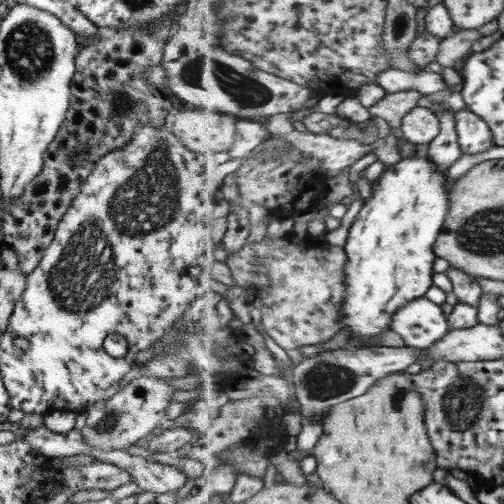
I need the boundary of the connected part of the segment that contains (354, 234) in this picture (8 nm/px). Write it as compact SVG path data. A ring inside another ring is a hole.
M429 146L417 147L411 158L401 159L395 166L387 166L373 185L372 194L364 197L356 220L349 229L344 249L348 256L344 274L348 291L343 301L344 328L351 331L351 339L369 338L392 330L392 320L398 308L425 296L434 285L434 262L438 258L435 243L450 212L448 176L427 158Z

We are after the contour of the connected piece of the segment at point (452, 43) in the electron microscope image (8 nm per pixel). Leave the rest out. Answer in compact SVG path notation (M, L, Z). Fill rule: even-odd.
M476 29L460 30L458 33L451 34L442 40L441 52L436 61L442 67L453 68L459 60L468 59L473 54L471 46L483 38L485 36L481 36Z

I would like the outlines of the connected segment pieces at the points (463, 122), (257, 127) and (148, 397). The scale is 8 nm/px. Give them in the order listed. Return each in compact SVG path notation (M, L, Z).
M468 108L456 113L456 123L463 155L479 155L496 145L489 123Z
M252 119L239 120L237 130L235 144L226 153L226 158L233 160L250 156L269 137L267 126Z
M151 376L132 379L121 391L110 396L103 408L97 409L94 406L89 408L83 427L77 430L82 440L100 450L111 450L126 449L135 442L141 441L144 436L149 436L151 430L165 419L163 411L171 402L169 395L175 389L167 385L168 380L169 378Z

